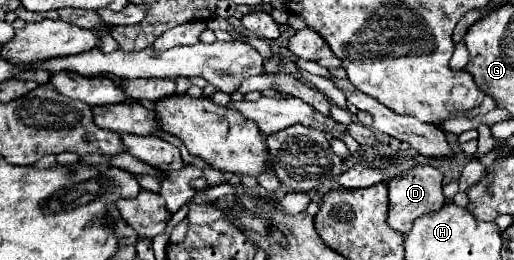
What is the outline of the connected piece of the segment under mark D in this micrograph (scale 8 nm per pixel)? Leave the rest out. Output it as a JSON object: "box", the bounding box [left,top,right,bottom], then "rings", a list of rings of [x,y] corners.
{"box":[387,166,447,234],"rings":[[[413,166],[403,176],[393,178],[389,182],[389,220],[387,220],[389,226],[407,234],[415,218],[425,216],[427,212],[435,212],[437,208],[443,206],[443,202],[447,204],[441,180],[443,180],[441,172],[433,166]]]}

